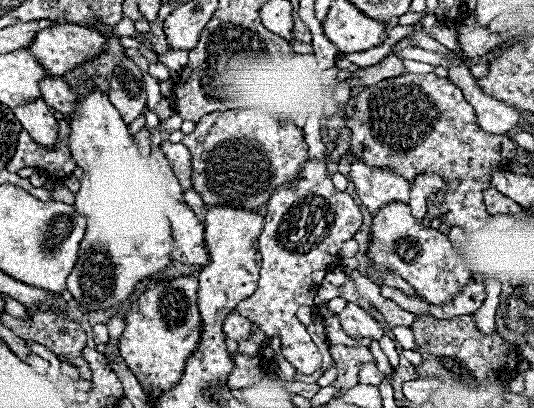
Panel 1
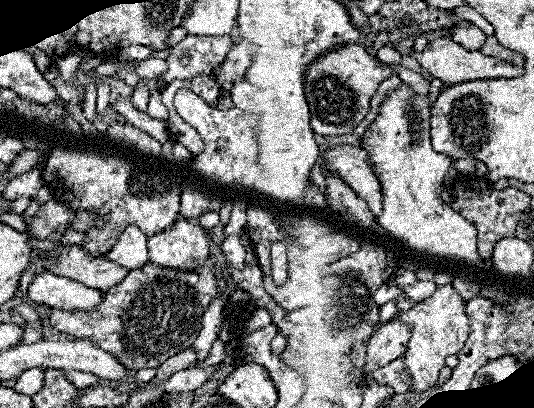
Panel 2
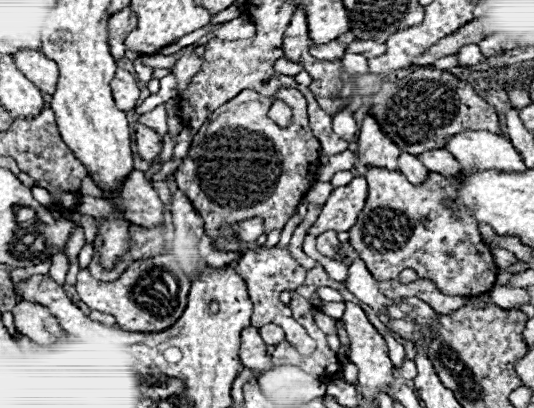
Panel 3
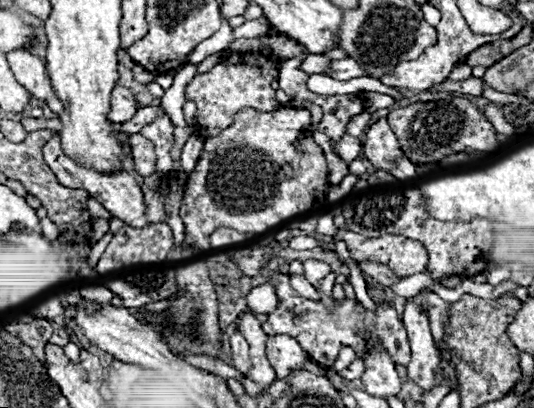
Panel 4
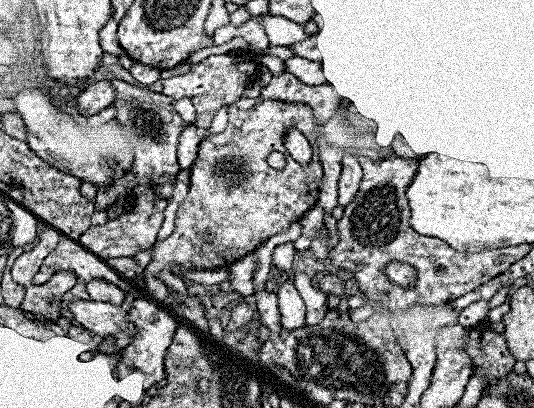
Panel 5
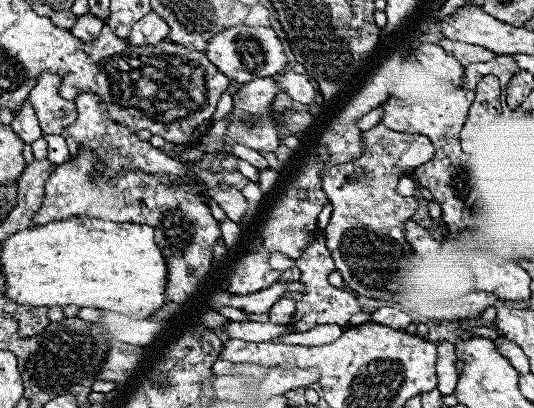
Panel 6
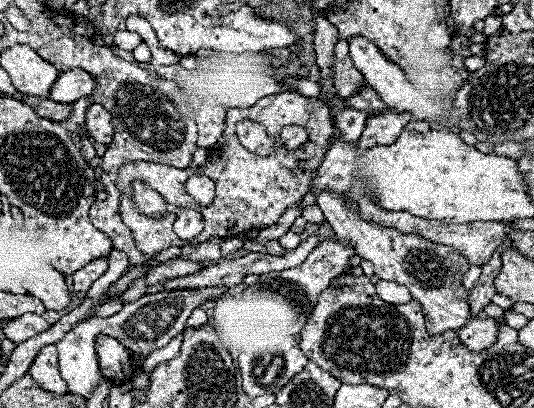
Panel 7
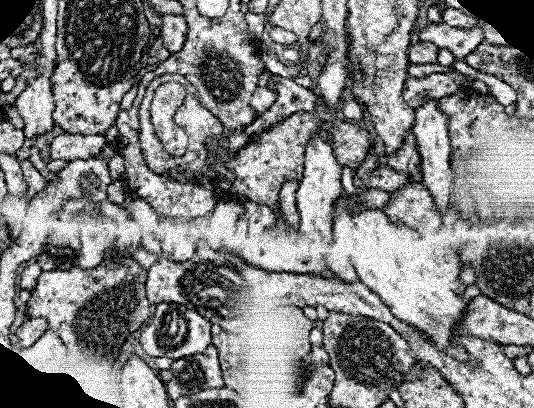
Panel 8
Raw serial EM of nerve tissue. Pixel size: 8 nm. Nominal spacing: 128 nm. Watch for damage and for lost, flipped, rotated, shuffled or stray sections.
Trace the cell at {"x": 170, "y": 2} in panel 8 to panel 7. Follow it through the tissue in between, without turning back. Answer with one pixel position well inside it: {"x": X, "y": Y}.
{"x": 50, "y": 110}

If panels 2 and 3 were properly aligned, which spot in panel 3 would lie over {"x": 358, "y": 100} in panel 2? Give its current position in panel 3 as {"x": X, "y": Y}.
{"x": 143, "y": 291}

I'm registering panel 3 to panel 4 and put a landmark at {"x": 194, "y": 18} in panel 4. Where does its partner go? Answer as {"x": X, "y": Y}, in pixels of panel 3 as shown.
{"x": 190, "y": 7}

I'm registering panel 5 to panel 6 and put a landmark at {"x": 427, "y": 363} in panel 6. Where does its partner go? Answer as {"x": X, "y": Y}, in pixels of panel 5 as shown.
{"x": 121, "y": 19}

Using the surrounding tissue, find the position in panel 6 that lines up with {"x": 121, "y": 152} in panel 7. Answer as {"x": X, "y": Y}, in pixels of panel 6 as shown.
{"x": 404, "y": 222}

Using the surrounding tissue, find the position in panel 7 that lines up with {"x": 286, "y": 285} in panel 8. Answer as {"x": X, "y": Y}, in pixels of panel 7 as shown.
{"x": 327, "y": 260}

